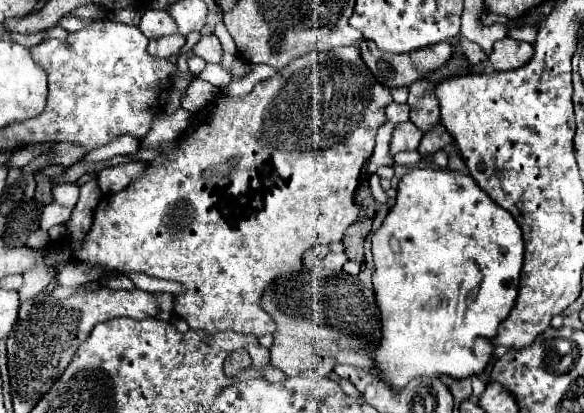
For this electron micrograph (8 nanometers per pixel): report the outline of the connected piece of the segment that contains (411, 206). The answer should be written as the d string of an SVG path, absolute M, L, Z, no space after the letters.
M413 168L399 180L395 206L383 220L381 228L375 230L375 234L373 234L373 260L375 260L373 288L375 288L377 306L381 306L381 322L383 322L381 346L373 354L369 354L369 358L373 360L373 368L387 382L391 382L395 390L401 390L409 380L413 380L417 376L423 376L423 378L441 378L441 376L467 378L467 376L475 376L475 374L483 372L495 352L491 338L497 334L497 326L505 320L505 316L509 314L509 310L513 308L513 302L517 298L519 274L521 274L521 266L523 266L523 238L521 238L521 230L519 230L517 222L513 222L513 216L507 210L503 210L501 206L497 206L497 202L493 202L489 198L489 194L485 194L469 174L463 174L457 170L439 170L439 168Z

